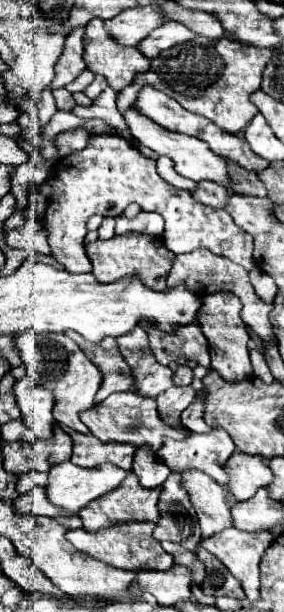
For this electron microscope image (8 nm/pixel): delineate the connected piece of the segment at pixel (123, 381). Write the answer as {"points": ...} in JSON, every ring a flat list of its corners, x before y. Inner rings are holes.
{"points":[[68,331,70,339,74,339,82,351,102,369,104,381,100,391,96,393,96,403,102,403,108,395,120,393,120,391,136,391,134,387,134,375,130,371,130,365,126,359,122,359,122,353,118,349,116,339,102,339,102,343,90,343,82,339,78,333]]}

